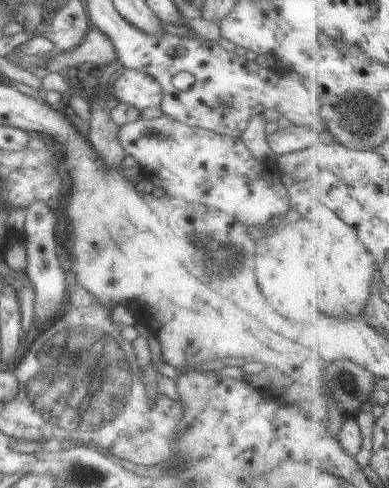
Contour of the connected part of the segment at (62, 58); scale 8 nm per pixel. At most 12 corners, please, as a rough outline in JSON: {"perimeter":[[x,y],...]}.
{"perimeter":[[92,27],[74,49],[45,65],[61,73],[81,63],[101,68],[116,53],[108,35]]}

